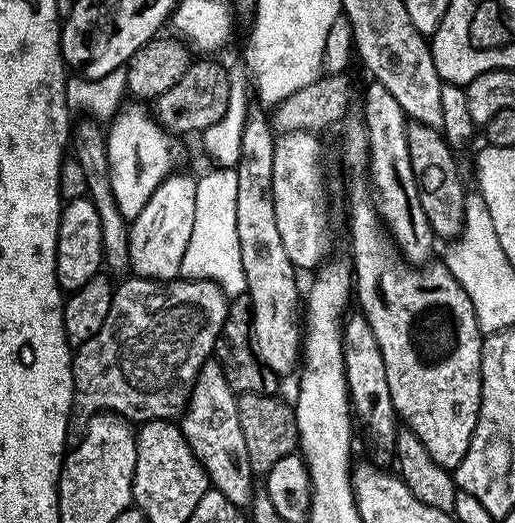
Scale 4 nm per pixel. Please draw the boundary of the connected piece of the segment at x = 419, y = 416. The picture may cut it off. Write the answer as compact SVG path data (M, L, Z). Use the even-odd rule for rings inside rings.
M352 112L343 119L343 126L344 162L348 165L349 172L352 173L352 219L349 220L348 226L352 229L350 265L354 271L354 298L355 301L360 301L361 307L359 306L359 309L362 311L365 320L370 324L370 328L374 328L374 340L378 340L378 348L382 348L382 360L386 360L386 381L390 384L390 400L394 404L397 417L407 429L414 432L414 436L418 436L418 440L422 440L422 444L426 444L426 452L430 452L430 457L433 458L436 464L447 470L455 471L456 466L462 464L462 460L470 448L470 440L476 430L476 422L480 418L480 349L484 346L484 338L480 333L480 325L476 319L474 304L470 304L470 296L466 296L466 292L462 292L462 288L456 283L454 276L448 271L448 267L444 265L443 261L432 260L427 264L409 264L404 260L392 262L395 258L398 258L396 243L392 241L383 220L380 219L380 214L376 211L375 201L370 197L370 183L366 177L368 157L370 156L366 124L359 113Z

